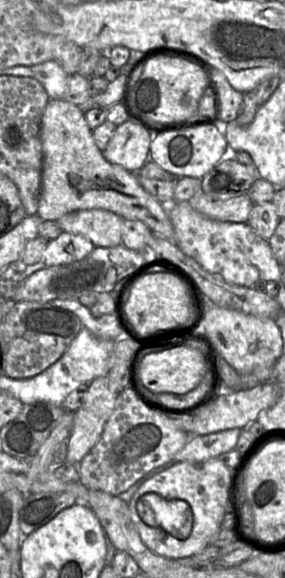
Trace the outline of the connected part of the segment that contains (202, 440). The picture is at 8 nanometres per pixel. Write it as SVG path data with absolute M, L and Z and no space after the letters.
M234 428L207 435L190 435L185 446L169 462L152 469L118 496L126 503L129 503L136 490L146 480L178 462L203 461L210 458L218 458L222 453L235 449L241 431L239 428Z

